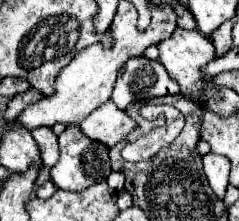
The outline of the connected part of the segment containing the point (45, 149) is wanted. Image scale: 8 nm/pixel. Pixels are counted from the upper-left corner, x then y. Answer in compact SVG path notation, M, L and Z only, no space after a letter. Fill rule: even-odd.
M34 128L32 138L36 140L44 166L54 166L58 162L58 138L52 128Z

